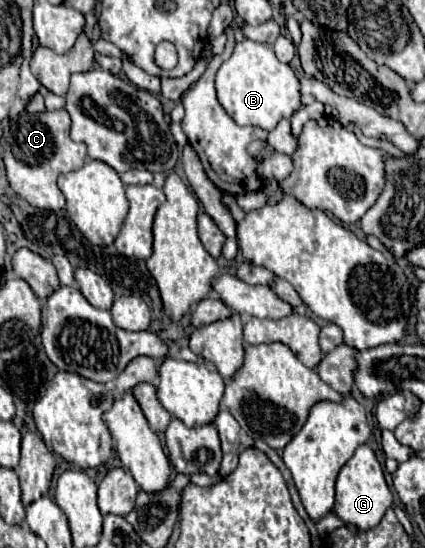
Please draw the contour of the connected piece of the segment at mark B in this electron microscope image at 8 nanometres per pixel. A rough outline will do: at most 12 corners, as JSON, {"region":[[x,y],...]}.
{"region":[[243,39],[217,71],[237,125],[271,131],[301,107],[299,79]]}

